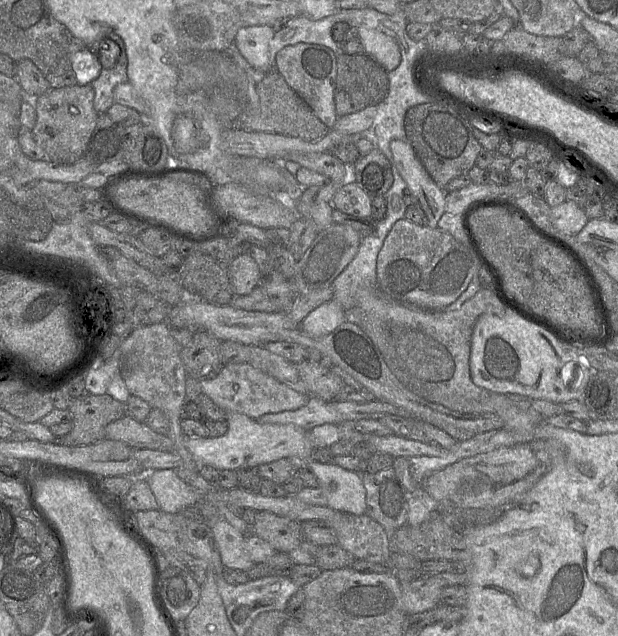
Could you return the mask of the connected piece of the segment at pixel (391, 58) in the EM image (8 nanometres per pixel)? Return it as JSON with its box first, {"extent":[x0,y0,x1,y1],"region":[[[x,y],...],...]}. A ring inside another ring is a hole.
{"extent":[357,27,400,72],"region":[[[359,27],[357,39],[363,46],[363,54],[374,59],[387,72],[394,70],[400,64],[400,50],[392,37],[377,30]]]}

